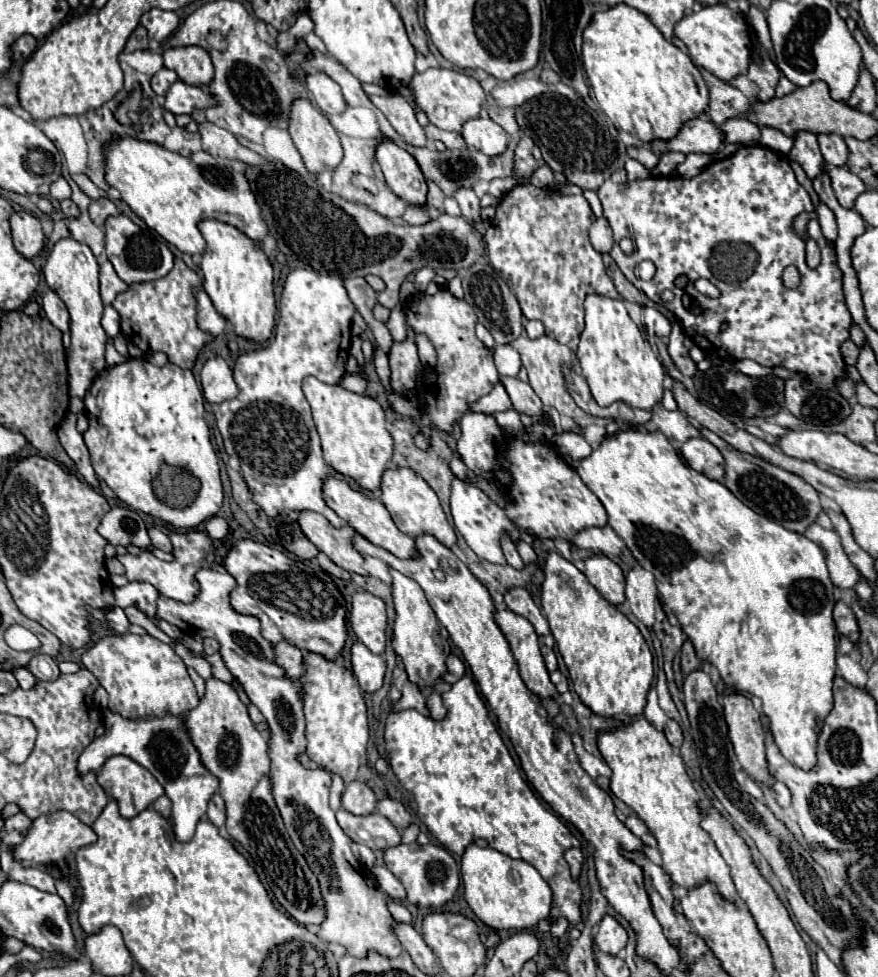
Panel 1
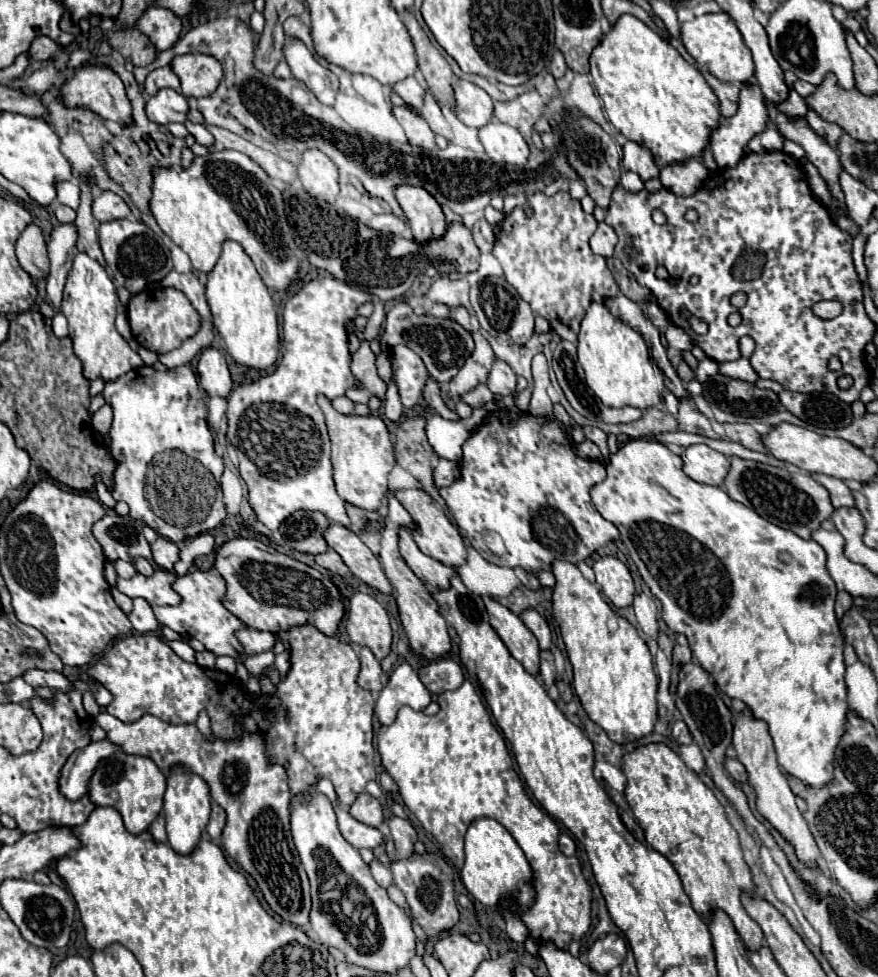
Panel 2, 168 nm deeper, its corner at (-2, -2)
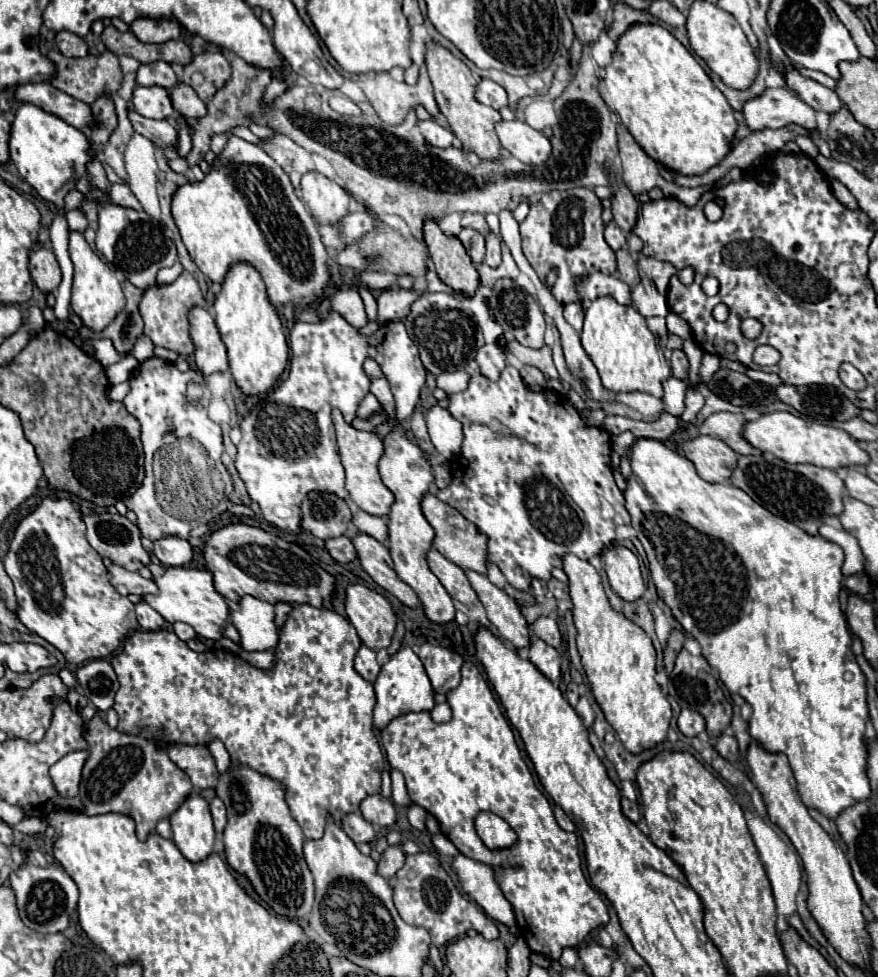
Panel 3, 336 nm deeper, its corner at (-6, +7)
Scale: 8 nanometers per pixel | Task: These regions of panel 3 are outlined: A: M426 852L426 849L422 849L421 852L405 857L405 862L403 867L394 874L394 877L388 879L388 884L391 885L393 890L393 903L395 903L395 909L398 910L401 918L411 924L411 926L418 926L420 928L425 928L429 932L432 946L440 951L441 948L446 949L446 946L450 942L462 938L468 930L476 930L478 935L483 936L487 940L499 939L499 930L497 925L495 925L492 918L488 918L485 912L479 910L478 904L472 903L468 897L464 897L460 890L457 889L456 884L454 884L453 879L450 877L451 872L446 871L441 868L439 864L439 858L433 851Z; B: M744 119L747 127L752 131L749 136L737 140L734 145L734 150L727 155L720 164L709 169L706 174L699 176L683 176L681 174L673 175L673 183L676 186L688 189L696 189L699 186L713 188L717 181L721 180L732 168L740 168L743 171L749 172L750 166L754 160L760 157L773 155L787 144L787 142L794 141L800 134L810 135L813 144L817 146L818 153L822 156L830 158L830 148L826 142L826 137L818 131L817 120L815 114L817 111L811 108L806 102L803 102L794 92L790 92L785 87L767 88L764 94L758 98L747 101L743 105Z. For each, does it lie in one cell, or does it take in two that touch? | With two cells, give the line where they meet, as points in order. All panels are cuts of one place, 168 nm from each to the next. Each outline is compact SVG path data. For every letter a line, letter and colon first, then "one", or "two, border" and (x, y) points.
A: one
B: two, border (752, 131), (795, 124), (800, 125), (810, 134)

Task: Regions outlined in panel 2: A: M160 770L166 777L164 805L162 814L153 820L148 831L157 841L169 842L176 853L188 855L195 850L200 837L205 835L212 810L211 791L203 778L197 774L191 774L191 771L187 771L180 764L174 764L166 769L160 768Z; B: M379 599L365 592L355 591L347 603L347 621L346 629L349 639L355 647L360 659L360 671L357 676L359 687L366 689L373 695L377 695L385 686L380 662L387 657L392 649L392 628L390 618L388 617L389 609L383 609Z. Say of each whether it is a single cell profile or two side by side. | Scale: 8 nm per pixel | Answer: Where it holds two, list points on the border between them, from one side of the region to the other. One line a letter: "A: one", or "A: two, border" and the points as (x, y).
A: two, border (163, 813), (165, 827), (168, 841)
B: two, border (358, 648), (361, 645), (366, 646), (379, 662)

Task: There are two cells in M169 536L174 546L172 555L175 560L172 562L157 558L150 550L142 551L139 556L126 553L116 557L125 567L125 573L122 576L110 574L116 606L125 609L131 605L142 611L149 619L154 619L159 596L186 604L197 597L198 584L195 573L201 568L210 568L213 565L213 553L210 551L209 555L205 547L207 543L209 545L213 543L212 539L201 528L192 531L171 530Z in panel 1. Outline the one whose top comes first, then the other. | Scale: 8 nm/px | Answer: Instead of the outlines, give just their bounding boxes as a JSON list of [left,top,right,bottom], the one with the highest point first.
[[110,529,214,604],[113,582,159,619]]

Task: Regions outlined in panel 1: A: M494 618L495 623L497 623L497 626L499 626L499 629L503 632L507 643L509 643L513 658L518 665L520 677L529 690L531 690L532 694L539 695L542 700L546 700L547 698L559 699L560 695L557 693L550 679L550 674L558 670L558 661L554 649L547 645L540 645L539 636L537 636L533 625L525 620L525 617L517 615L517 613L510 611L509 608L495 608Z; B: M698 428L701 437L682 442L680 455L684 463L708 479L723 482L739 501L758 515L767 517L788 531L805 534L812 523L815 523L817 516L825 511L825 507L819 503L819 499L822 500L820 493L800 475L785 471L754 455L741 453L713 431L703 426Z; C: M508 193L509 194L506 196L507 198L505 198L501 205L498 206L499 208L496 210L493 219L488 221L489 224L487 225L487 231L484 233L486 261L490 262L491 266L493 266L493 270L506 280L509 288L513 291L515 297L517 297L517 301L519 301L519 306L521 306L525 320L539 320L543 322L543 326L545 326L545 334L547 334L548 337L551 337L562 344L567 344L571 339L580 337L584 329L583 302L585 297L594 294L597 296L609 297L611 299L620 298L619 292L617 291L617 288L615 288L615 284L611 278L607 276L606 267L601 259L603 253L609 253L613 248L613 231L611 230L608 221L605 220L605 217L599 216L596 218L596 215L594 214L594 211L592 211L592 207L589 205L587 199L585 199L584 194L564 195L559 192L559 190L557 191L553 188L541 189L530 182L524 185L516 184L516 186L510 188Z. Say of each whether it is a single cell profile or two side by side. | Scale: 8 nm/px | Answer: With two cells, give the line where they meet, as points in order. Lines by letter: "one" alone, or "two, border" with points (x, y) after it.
A: two, border (540, 645), (539, 652), (546, 669), (550, 673)
B: two, border (701, 436), (706, 438), (724, 458), (723, 481)
C: two, border (596, 218), (588, 227), (587, 236), (589, 243), (601, 254)

